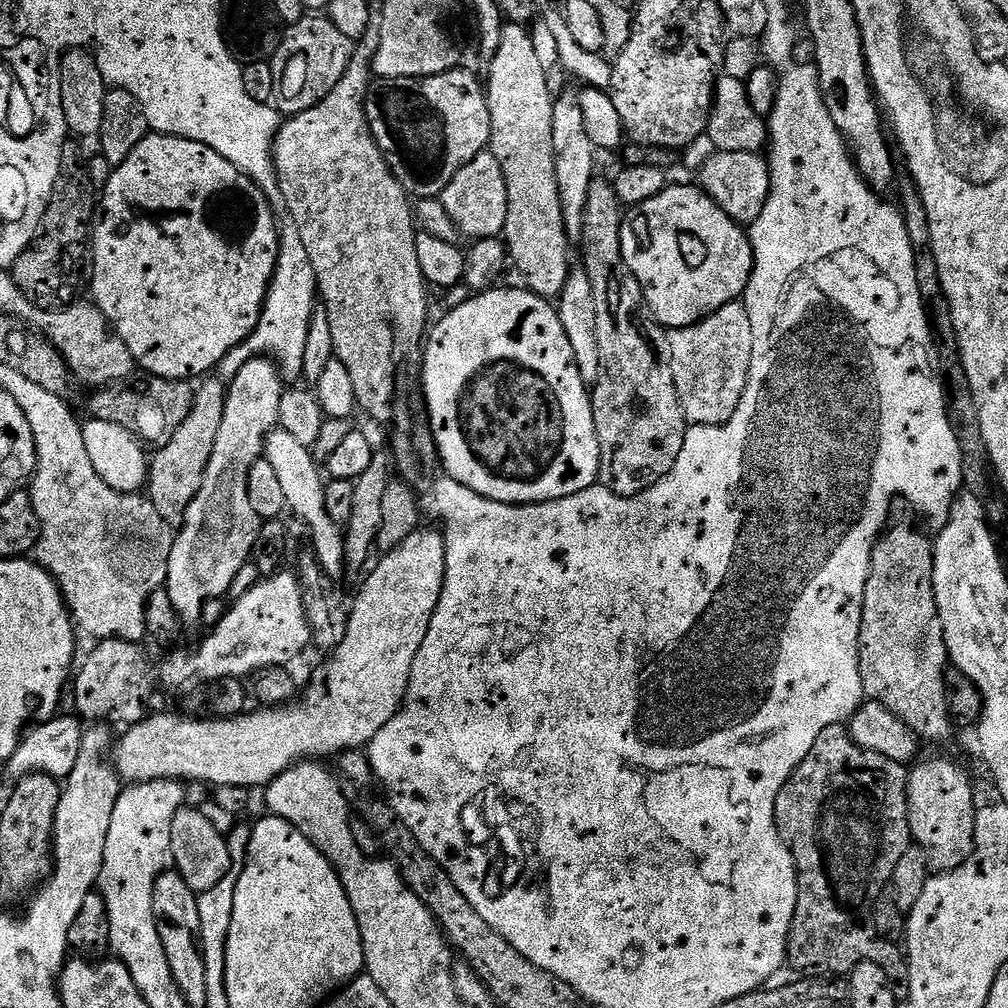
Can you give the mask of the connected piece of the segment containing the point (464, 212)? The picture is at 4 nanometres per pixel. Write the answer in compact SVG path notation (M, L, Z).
M491 150L479 152L446 186L442 194L446 214L455 222L457 229L473 241L499 237L506 226L506 210L508 199L506 198L506 178L502 174L502 166L498 166L498 158L494 158Z

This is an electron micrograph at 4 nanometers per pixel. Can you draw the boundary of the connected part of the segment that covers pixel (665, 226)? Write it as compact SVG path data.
M676 184L673 188L672 185L665 186L654 198L627 209L622 222L622 258L624 259L624 265L631 270L634 278L638 278L638 282L642 286L644 303L652 319L664 330L689 328L698 322L702 322L710 314L722 310L722 306L737 303L743 297L748 285L748 279L752 273L752 243L748 241L747 231L737 224L735 220L732 220L730 214L726 214L726 210L722 210L722 206L718 206L718 202L714 202L708 197L703 188L699 186L691 188L688 184Z

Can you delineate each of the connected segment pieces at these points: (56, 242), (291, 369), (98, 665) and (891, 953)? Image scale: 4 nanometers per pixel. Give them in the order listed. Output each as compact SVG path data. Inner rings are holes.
M67 140L63 144L64 157L60 163L60 173L54 182L54 190L48 199L40 231L32 240L32 245L16 259L10 271L14 282L39 308L66 308L77 299L80 287L86 284L86 269L90 264L90 225L98 212L98 189L91 182L85 157L80 157L79 141Z
M291 222L280 228L280 257L268 287L268 296L264 299L264 309L255 330L226 358L222 358L218 372L225 381L231 382L246 362L257 358L271 358L280 369L281 377L292 382L304 371L306 354L306 334L310 330L312 311L318 307L318 289L314 266L310 266L310 257L306 254L306 245Z
M101 640L95 647L74 676L75 715L88 722L140 724L150 712L148 699L152 696L152 676L154 680L154 668L148 665L147 654L135 640Z
M835 724L826 730L822 730L822 734L818 734L818 738L814 742L814 747L810 750L810 754L806 754L806 758L802 758L802 762L794 770L792 777L786 782L786 786L782 786L782 790L776 799L776 825L780 831L780 836L784 839L784 845L790 850L790 854L794 858L794 866L796 867L796 881L798 882L798 902L794 910L794 918L792 925L788 931L788 958L787 963L792 964L792 968L796 974L803 974L805 977L810 976L832 976L847 977L856 967L866 962L874 962L878 966L882 966L882 970L892 981L893 985L900 986L908 979L908 961L905 953L900 952L895 943L890 940L883 940L877 936L875 923L869 922L873 919L874 909L876 907L876 899L886 891L891 885L892 875L894 874L894 866L898 866L898 861L902 859L902 854L906 854L908 848L913 847L914 841L912 831L908 825L908 774L909 769L905 765L894 762L890 758L882 758L882 754L878 754L874 750L862 750L862 746L858 746L853 740L847 727L844 724Z

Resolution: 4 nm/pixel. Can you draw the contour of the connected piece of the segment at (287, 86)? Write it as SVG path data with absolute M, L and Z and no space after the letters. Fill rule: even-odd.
M320 14L305 15L296 24L287 25L280 45L270 63L274 70L274 107L281 117L291 118L318 106L342 82L342 74L350 66L354 42L341 34L338 26Z

